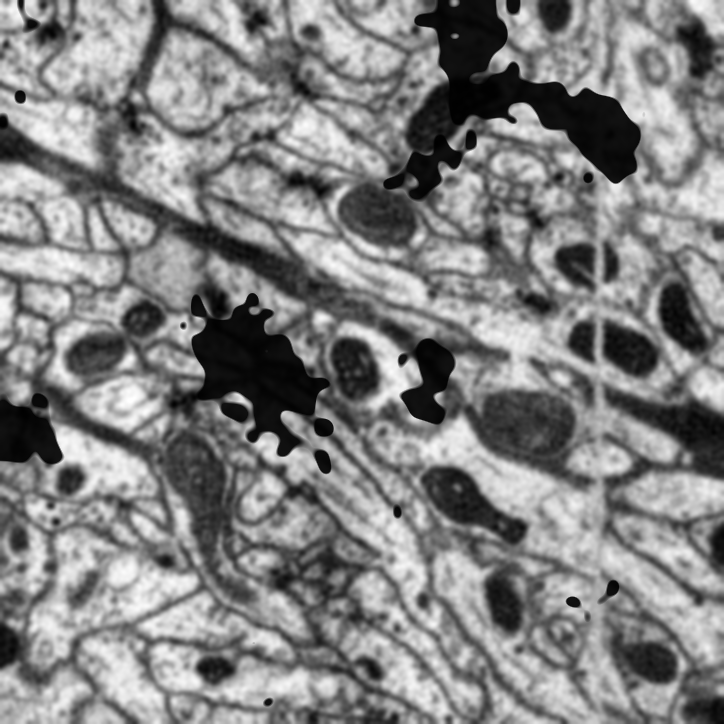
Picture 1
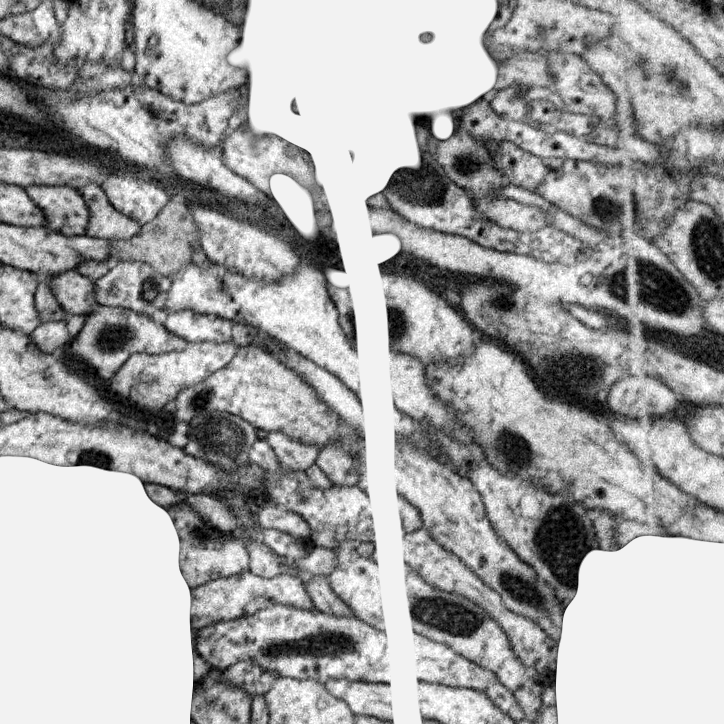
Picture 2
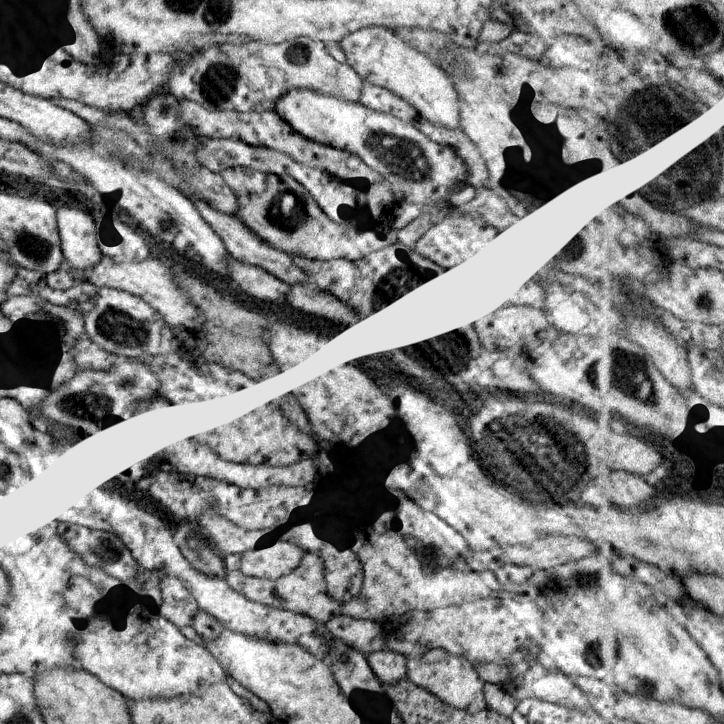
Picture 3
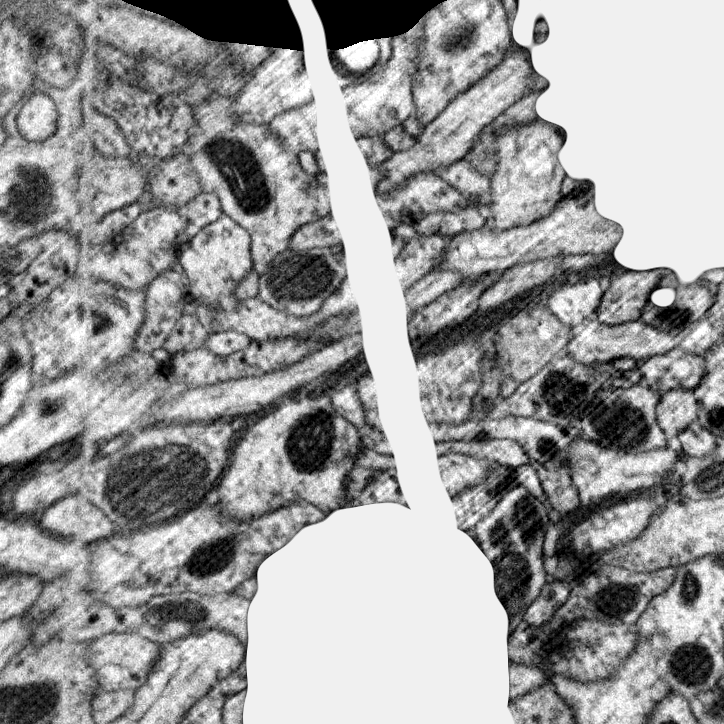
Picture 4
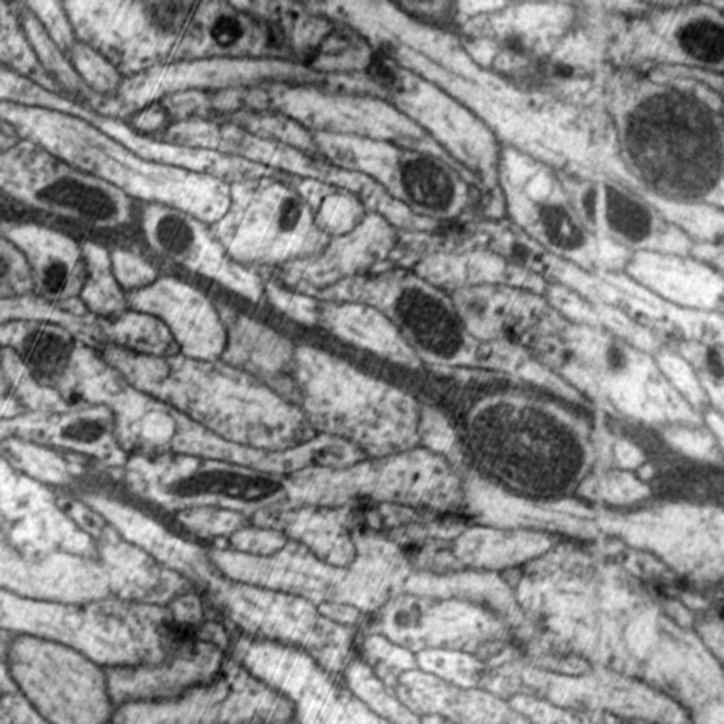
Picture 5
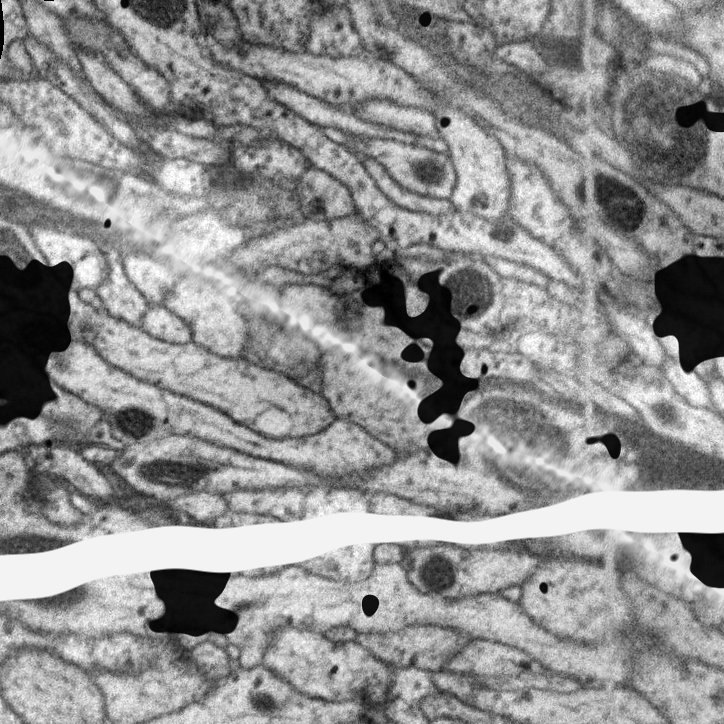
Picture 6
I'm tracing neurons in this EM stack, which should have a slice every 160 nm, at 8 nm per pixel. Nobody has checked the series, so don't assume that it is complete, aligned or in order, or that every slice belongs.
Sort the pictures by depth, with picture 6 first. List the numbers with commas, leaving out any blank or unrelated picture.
6, 5, 3, 4, 1, 2

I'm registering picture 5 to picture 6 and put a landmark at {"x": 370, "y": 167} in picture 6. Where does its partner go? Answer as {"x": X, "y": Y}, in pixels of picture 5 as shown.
{"x": 380, "y": 183}

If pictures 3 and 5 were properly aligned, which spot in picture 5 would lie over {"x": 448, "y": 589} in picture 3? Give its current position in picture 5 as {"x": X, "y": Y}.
{"x": 439, "y": 572}

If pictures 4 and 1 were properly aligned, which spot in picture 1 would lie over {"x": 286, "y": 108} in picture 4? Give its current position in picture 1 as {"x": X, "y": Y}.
{"x": 405, "y": 47}

